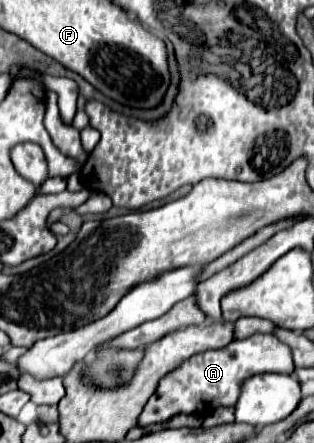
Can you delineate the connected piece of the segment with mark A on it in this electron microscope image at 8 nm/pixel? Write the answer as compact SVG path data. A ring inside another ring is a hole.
M254 334L244 340L234 340L220 350L200 352L184 360L160 380L156 392L150 396L142 414L138 416L138 426L166 422L178 414L202 414L204 408L206 414L210 414L218 406L234 406L242 380L260 372L294 372L290 348L286 348L274 334Z

